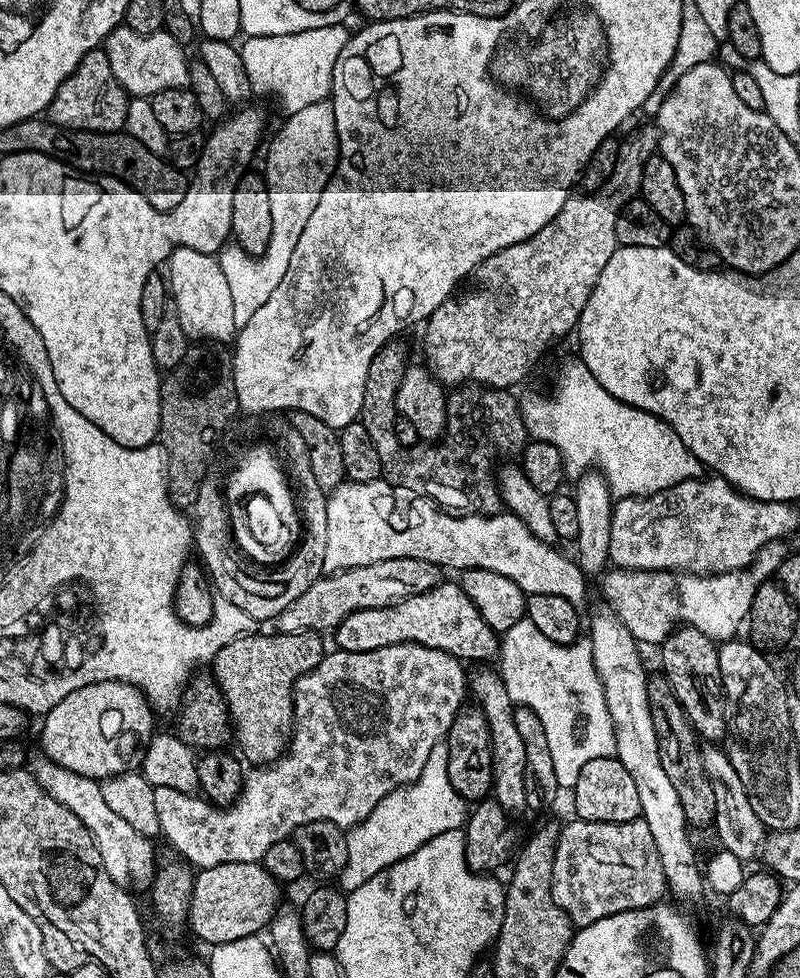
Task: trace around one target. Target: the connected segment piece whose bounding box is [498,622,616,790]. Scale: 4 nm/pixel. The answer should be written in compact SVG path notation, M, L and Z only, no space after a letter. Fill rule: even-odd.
M521 622L512 627L511 632L503 633L500 641L498 671L502 682L506 682L506 694L514 697L521 708L534 710L544 723L546 743L550 745L550 759L554 762L554 778L561 789L571 790L578 782L578 774L586 762L594 758L606 758L616 754L616 731L606 706L606 694L594 668L594 654L591 643L581 638L575 644L550 642L546 634L536 630L533 624Z

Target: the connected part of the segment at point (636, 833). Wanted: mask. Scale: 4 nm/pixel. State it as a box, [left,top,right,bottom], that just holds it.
[552,818,666,928]

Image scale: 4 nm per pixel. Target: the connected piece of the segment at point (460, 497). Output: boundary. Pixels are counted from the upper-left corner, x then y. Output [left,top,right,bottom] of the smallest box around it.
[358,338,530,514]

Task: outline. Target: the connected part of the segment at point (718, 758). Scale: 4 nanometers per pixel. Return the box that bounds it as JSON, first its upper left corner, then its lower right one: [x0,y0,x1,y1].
[702,743,766,862]

